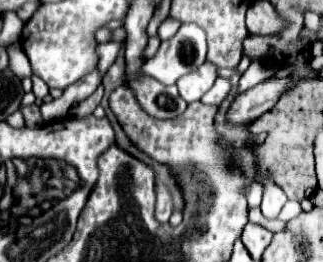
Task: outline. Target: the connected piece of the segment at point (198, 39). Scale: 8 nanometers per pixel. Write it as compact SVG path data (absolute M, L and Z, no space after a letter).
M183 24L173 38L161 42L157 56L141 66L141 74L147 74L161 84L175 84L181 76L205 62L205 52L205 30L197 24Z

